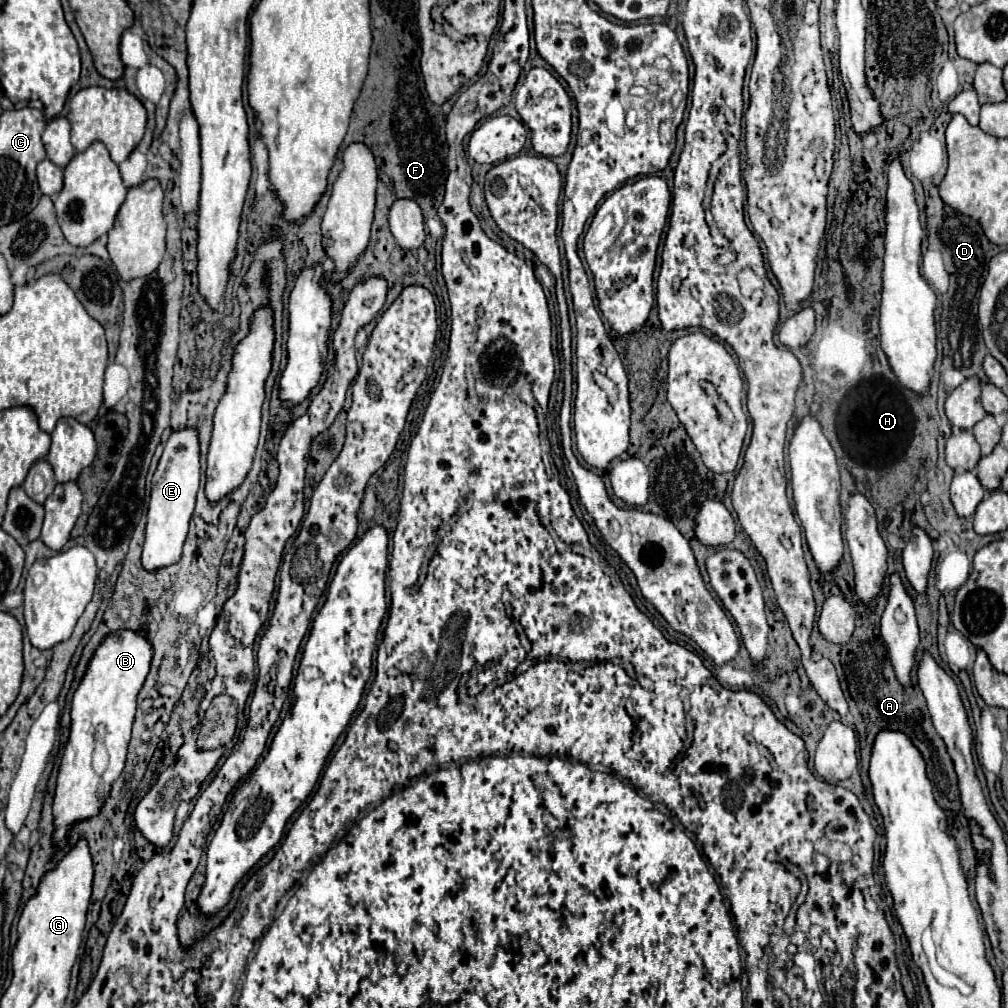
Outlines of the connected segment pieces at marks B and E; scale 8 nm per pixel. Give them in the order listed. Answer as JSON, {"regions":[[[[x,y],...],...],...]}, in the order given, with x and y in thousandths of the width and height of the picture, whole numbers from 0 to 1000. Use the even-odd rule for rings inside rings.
{"regions":[[[[116,625],[108,629],[94,645],[86,659],[84,671],[72,688],[70,730],[64,738],[57,782],[53,794],[55,829],[53,835],[63,841],[66,821],[74,813],[94,810],[108,790],[110,778],[124,760],[126,738],[130,734],[130,718],[134,712],[136,688],[148,669],[152,655],[152,639],[146,625]],[[100,758],[100,762],[96,762]]],[[[195,425],[172,427],[150,476],[150,498],[146,508],[146,528],[142,540],[142,562],[146,565],[172,560],[180,554],[180,542],[186,532],[188,516],[193,504],[193,492],[199,480],[197,474],[199,474],[199,456],[197,456]]]]}

